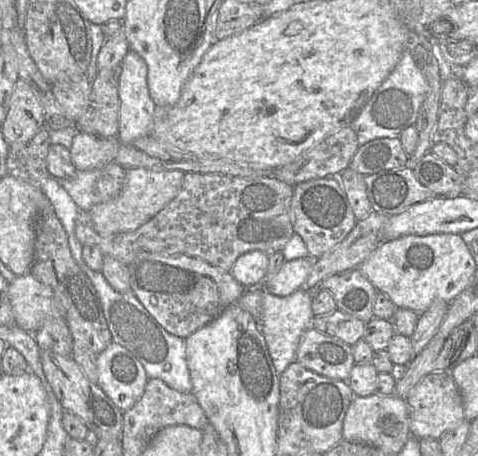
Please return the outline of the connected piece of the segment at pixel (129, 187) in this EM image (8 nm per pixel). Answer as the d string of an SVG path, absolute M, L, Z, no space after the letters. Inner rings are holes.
M132 167L126 169L119 194L108 202L94 206L89 214L94 230L102 237L134 231L153 218L180 192L185 172L157 168Z

